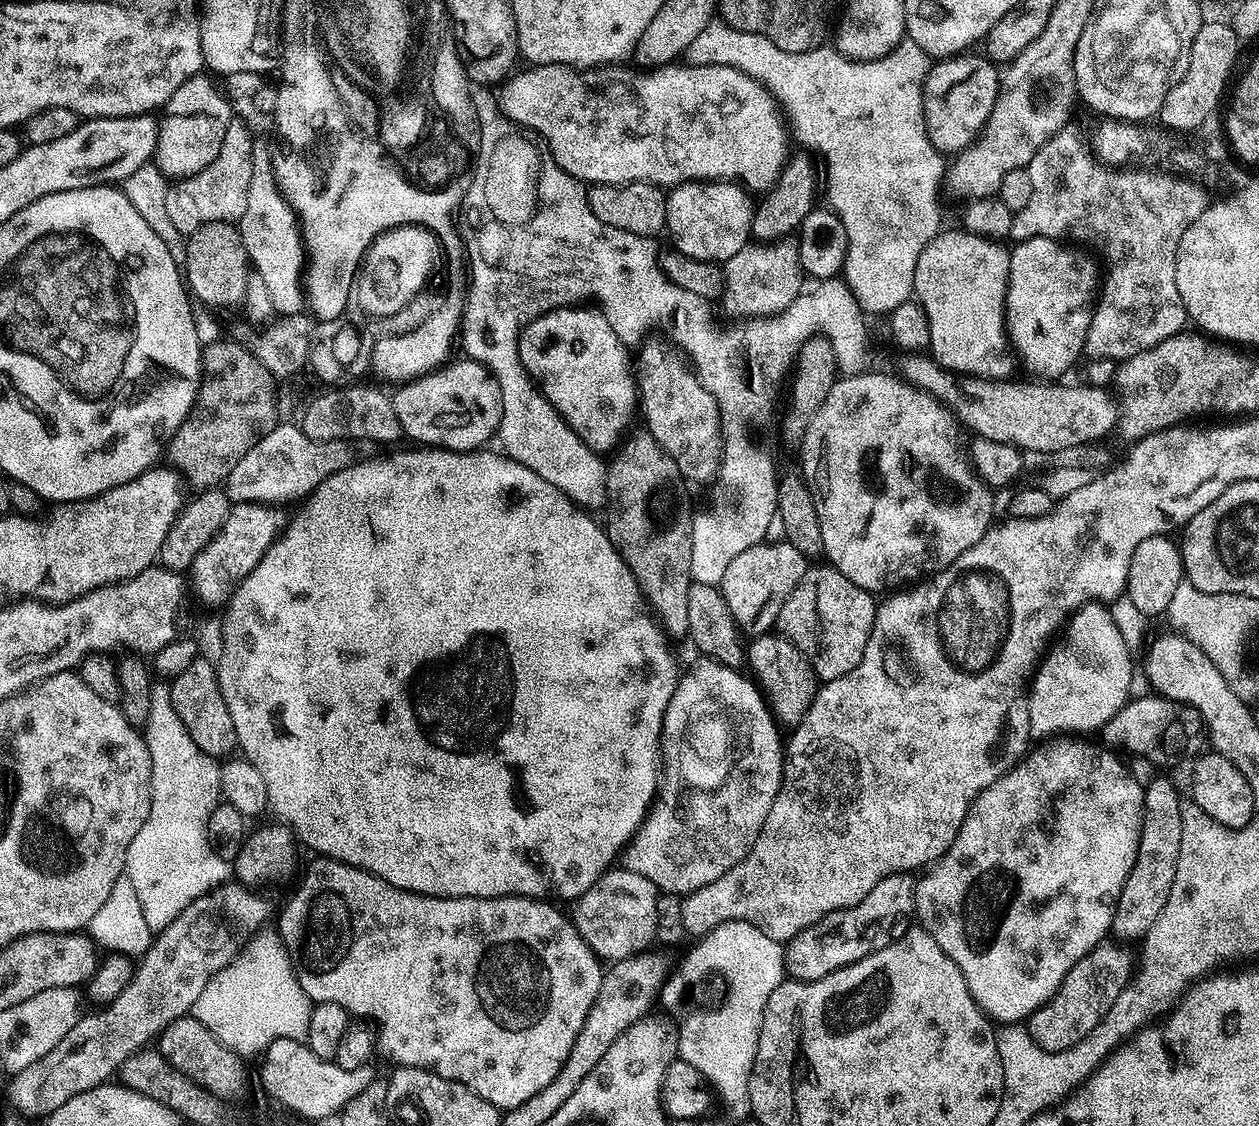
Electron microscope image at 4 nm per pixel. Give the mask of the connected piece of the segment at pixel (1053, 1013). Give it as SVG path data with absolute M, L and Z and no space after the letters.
M1116 942L1099 944L1094 951L1088 952L1075 964L1070 970L1070 974L1066 974L1066 978L1058 991L1034 1015L1028 1017L1026 1021L1028 1033L1032 1035L1038 1046L1042 1046L1042 1050L1071 1053L1073 1049L1080 1045L1082 1038L1086 1038L1086 1034L1090 1034L1090 1030L1094 1030L1094 1026L1098 1026L1100 1019L1112 1009L1114 998L1118 998L1118 994L1122 994L1122 990L1134 975L1133 957L1131 960L1124 948L1127 947Z

